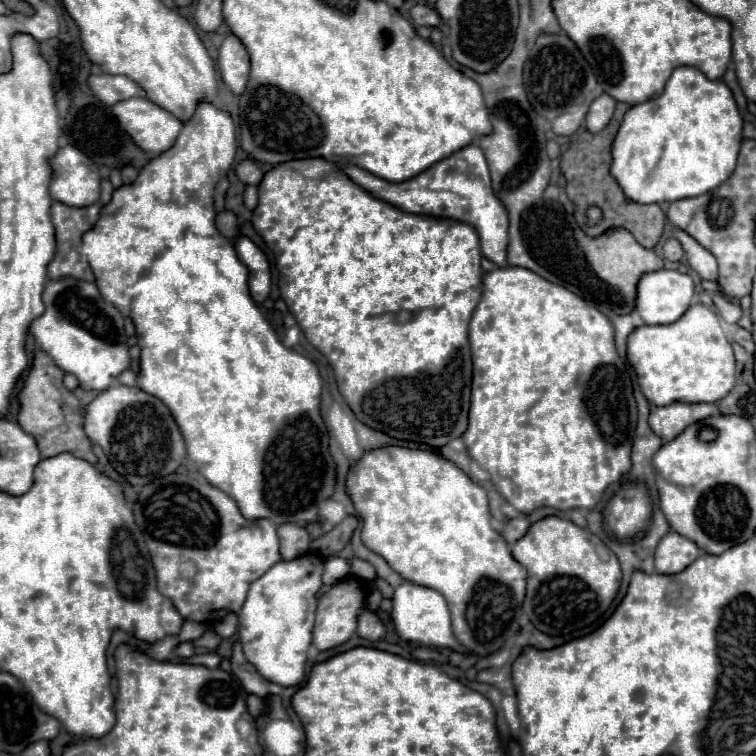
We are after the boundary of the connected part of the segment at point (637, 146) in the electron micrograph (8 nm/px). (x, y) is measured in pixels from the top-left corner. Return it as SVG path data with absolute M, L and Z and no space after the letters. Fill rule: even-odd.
M680 66L658 98L626 112L612 148L612 176L624 194L640 204L702 196L734 172L742 124L736 100L722 80L710 80L698 68Z

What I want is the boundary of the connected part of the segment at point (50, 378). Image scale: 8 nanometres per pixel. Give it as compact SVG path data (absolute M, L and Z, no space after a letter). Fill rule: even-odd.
M38 350L34 356L32 370L24 382L24 388L20 392L20 414L18 424L22 430L30 436L34 436L42 458L52 458L56 454L68 452L76 458L82 458L90 464L96 464L96 456L92 452L92 444L88 436L84 434L84 418L80 412L80 404L76 396L62 384L64 372L52 362L52 358Z

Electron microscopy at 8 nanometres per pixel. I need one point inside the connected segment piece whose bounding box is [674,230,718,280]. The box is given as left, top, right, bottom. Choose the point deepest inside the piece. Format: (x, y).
(701, 261)

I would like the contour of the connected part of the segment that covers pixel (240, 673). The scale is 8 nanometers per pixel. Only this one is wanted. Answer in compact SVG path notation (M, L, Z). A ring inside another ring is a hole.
M240 642L234 644L234 652L232 652L230 660L232 660L232 672L238 676L244 690L248 694L256 694L258 698L266 700L270 696L270 684L268 684L268 680L260 678L256 668L244 658L244 654L240 650Z

